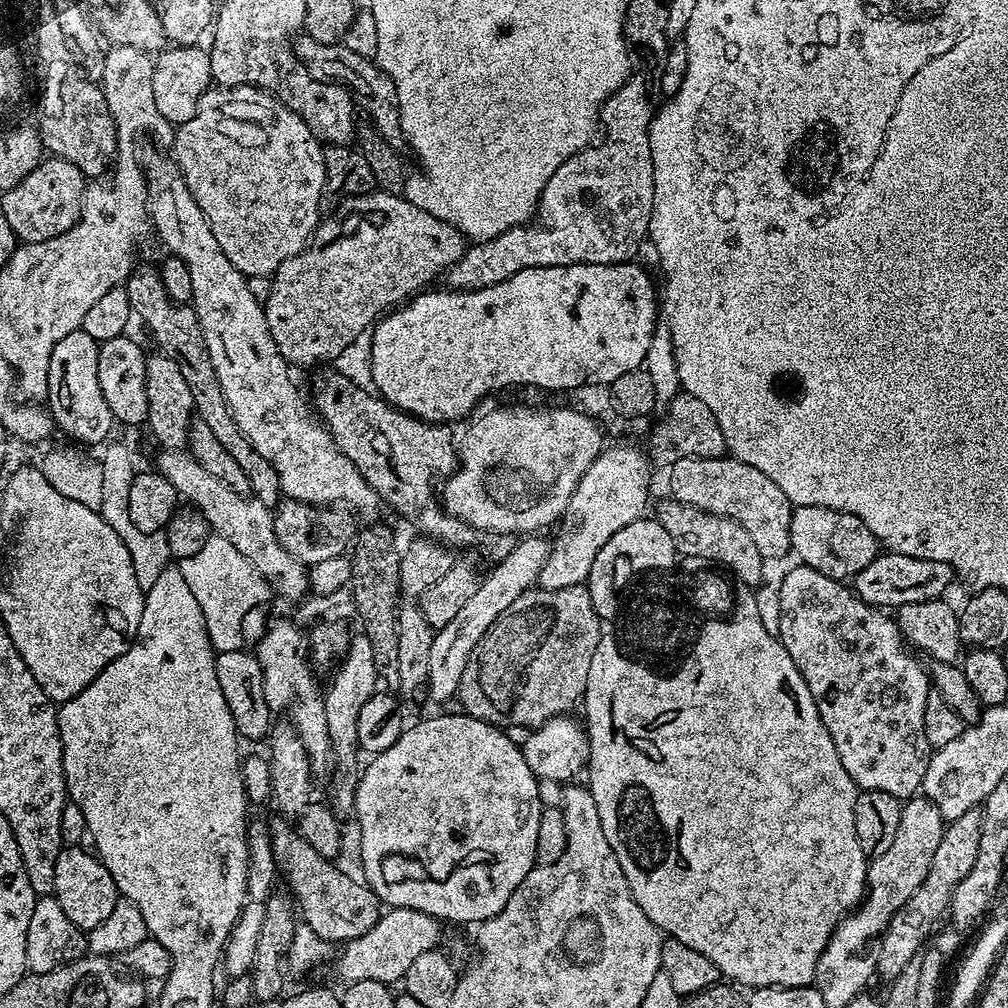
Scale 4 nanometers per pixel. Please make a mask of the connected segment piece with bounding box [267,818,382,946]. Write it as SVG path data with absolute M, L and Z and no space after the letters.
M277 818L278 820L269 823L268 833L272 839L273 860L276 863L279 875L288 883L293 894L296 895L296 900L300 903L298 912L301 916L304 915L303 922L307 929L311 930L318 938L335 943L337 946L343 945L345 942L358 938L360 935L366 934L371 927L374 927L378 922L378 918L382 914L382 905L378 897L373 894L372 889L367 884L356 880L352 876L347 876L340 868L335 868L333 861L322 854L318 854L306 838L297 831L295 827L287 819Z

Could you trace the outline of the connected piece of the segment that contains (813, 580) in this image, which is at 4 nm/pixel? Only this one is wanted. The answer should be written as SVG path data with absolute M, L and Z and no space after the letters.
M795 567L778 581L781 598L779 638L786 654L794 658L794 666L798 666L818 706L818 714L830 738L834 738L846 774L850 774L857 789L882 790L901 798L915 797L924 783L930 755L926 730L922 726L930 691L930 677L925 665L920 665L904 649L906 640L897 621L887 611L867 604L847 583L813 568Z

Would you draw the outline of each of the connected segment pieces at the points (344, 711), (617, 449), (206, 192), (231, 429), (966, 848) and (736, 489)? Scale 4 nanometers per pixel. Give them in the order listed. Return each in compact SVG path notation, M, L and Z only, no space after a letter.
M365 634L353 635L348 642L348 653L335 669L336 677L332 685L327 685L324 692L324 709L326 710L326 728L332 743L331 755L334 757L336 773L332 776L331 807L337 817L351 817L356 807L356 787L360 781L360 772L354 770L356 752L358 753L358 716L366 698L378 691L378 677L374 666L374 646Z
M616 444L605 447L599 458L582 474L578 486L568 503L566 521L568 520L569 528L557 538L556 544L551 545L548 557L538 581L539 587L546 590L562 590L566 586L575 584L584 584L590 574L590 566L594 566L594 558L598 558L598 550L622 530L630 522L641 519L644 503L648 500L648 468L650 469L650 460L646 455L645 449L631 448L628 444Z
M254 84L233 88L212 86L198 102L194 118L175 129L175 140L174 159L180 165L190 194L214 230L222 254L245 277L271 277L286 258L307 248L322 216L320 199L326 196L328 175L321 141L290 106Z
M140 267L135 269L125 281L124 287L127 290L127 298L130 300L133 315L138 320L139 318L143 320L157 342L157 349L174 359L182 374L185 375L190 394L194 398L193 411L195 415L204 421L206 426L210 427L214 438L221 442L223 449L230 454L241 467L242 472L246 474L248 487L253 497L267 508L275 509L282 500L278 470L274 470L274 466L270 466L270 462L254 450L253 444L245 438L245 435L238 428L225 400L225 395L221 392L217 370L210 360L209 350L205 345L205 338L195 309L190 306L175 305L166 294L166 288L159 273L153 267L152 269L140 269Z
M973 810L962 814L962 818L951 821L945 827L922 886L918 886L918 890L914 890L914 894L906 898L906 906L896 911L894 918L890 918L884 935L879 937L880 952L875 953L876 972L879 975L882 974L885 978L896 976L910 958L922 952L923 944L925 946L926 939L933 935L937 927L936 919L940 915L943 917L949 911L949 896L956 884L962 882L974 866L975 858L978 856L980 823L981 813Z
M732 454L691 456L674 462L667 476L672 487L671 499L738 522L742 530L750 534L765 561L772 562L792 552L790 518L794 505L774 482L770 482L770 478L766 478L766 474L762 474L762 470L754 470L751 462L738 460Z

